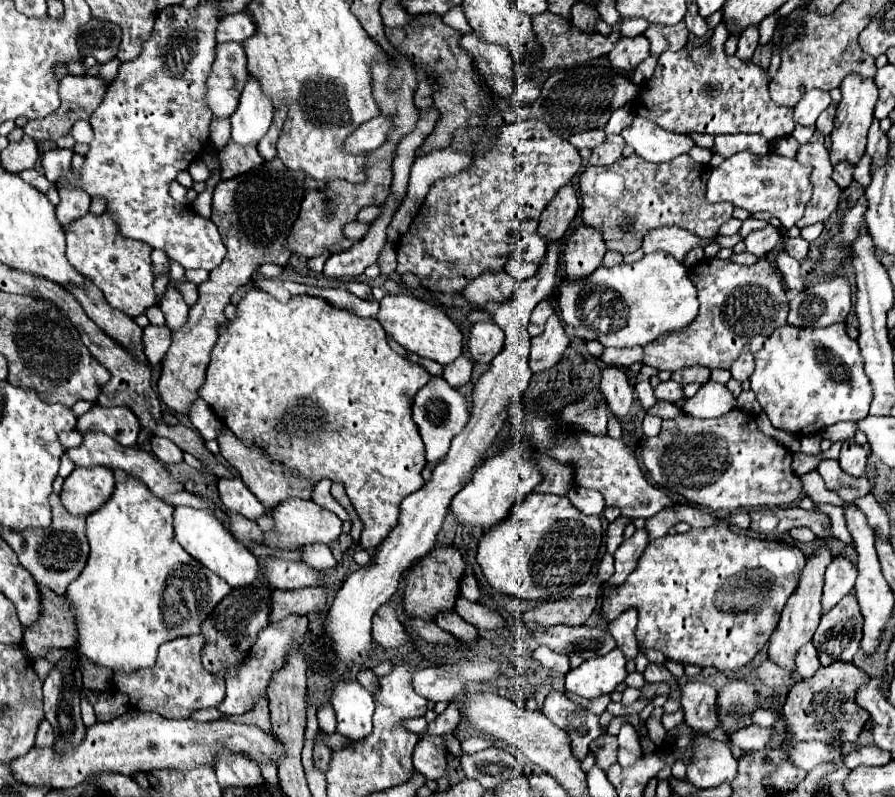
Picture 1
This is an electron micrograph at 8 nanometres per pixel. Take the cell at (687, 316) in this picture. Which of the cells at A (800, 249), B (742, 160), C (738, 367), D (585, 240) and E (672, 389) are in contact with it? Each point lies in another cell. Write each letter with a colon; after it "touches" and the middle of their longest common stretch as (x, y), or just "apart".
A: apart
B: apart
C: apart
D: touches (584, 278)
E: apart

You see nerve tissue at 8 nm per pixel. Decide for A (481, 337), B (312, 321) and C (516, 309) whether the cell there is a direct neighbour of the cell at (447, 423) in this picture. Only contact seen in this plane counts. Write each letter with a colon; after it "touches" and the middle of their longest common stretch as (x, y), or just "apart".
A: apart
B: touches (414, 420)
C: touches (452, 439)

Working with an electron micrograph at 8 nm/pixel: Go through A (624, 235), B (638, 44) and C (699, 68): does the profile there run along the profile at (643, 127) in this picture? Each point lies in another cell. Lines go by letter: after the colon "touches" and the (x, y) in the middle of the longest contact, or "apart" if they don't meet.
A: touches (659, 162)
B: apart
C: touches (660, 126)

